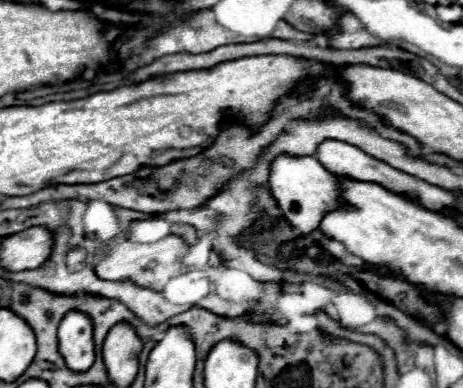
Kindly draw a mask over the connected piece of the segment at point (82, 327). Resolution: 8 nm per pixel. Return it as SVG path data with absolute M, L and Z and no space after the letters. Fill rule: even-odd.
M69 312L59 324L57 332L59 354L73 372L87 372L95 360L93 324L81 312Z

